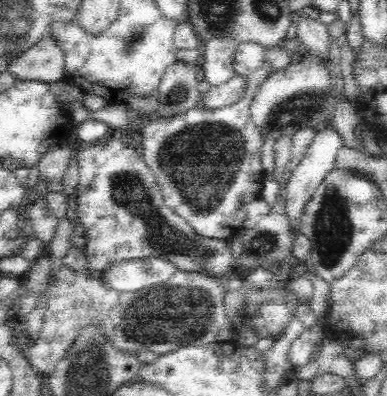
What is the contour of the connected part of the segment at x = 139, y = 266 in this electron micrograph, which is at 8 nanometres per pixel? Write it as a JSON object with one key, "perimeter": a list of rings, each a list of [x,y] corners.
{"perimeter":[[[160,258],[125,260],[104,273],[107,284],[119,292],[137,292],[169,280],[178,270]]]}

